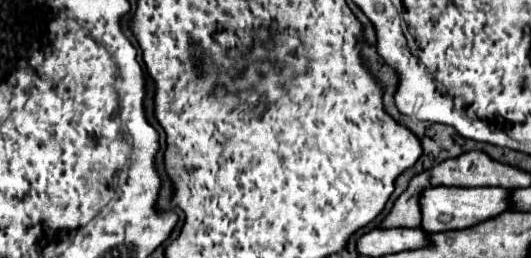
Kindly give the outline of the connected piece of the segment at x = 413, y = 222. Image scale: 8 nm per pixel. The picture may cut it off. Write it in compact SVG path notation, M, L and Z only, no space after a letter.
M398 196L392 210L386 214L378 228L418 228L418 226L420 226L418 196Z

